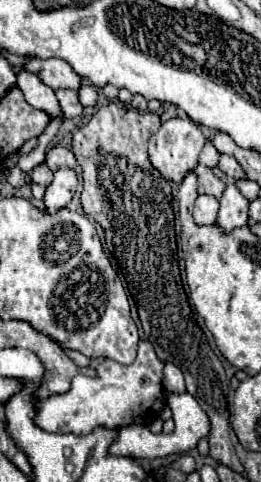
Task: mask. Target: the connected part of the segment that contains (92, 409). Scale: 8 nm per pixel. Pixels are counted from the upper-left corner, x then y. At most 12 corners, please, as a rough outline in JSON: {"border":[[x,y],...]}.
{"border":[[148,340],[36,404],[46,432],[150,426],[166,404]]}

